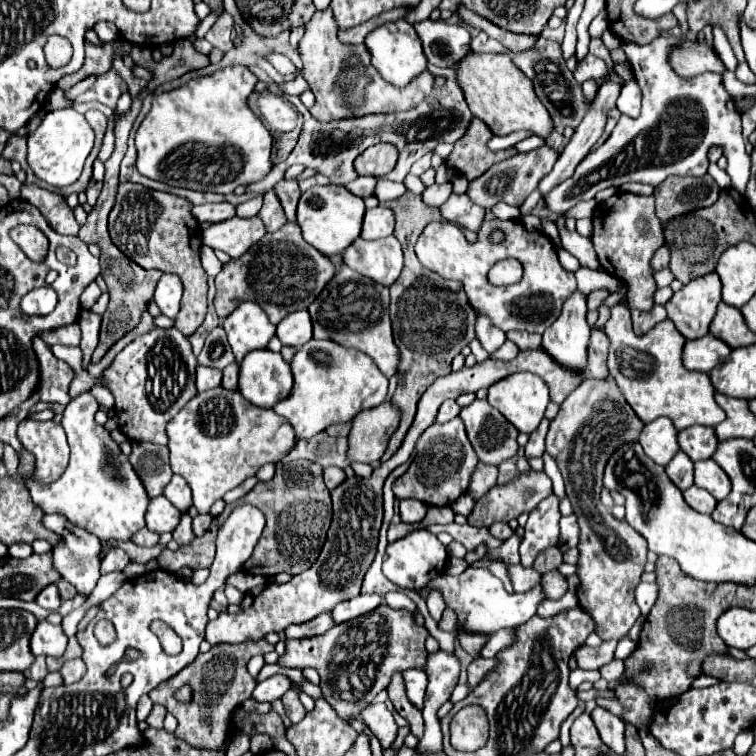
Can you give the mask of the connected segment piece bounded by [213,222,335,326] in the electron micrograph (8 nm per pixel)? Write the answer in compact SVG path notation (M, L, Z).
M287 222L277 232L265 234L261 242L251 246L241 258L229 260L223 266L215 280L217 294L213 304L219 318L227 318L241 302L257 302L265 310L269 320L277 326L287 314L307 310L309 302L313 302L313 298L321 294L333 274L335 268L331 260L303 240L301 228L297 224Z

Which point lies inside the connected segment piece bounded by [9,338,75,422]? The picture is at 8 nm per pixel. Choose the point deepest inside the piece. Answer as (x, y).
(56, 376)

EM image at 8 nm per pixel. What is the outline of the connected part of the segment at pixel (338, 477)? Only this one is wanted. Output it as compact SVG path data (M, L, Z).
M329 466L329 468L325 468L325 486L329 488L329 490L333 490L333 488L337 488L341 482L345 482L345 472L341 470L341 468L337 468L337 466Z

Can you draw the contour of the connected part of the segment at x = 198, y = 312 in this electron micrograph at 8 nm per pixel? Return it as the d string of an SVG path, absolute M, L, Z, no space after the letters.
M123 182L117 188L117 200L109 214L109 234L121 252L143 268L159 268L163 272L179 274L185 290L175 326L185 336L191 336L207 314L207 274L199 262L201 228L197 228L199 224L191 216L191 208L193 204L181 196Z

